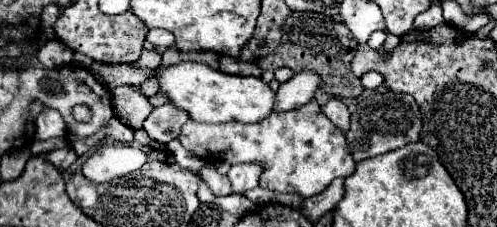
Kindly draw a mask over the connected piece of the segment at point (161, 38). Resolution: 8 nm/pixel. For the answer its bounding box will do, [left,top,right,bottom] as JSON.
[145,28,175,48]

